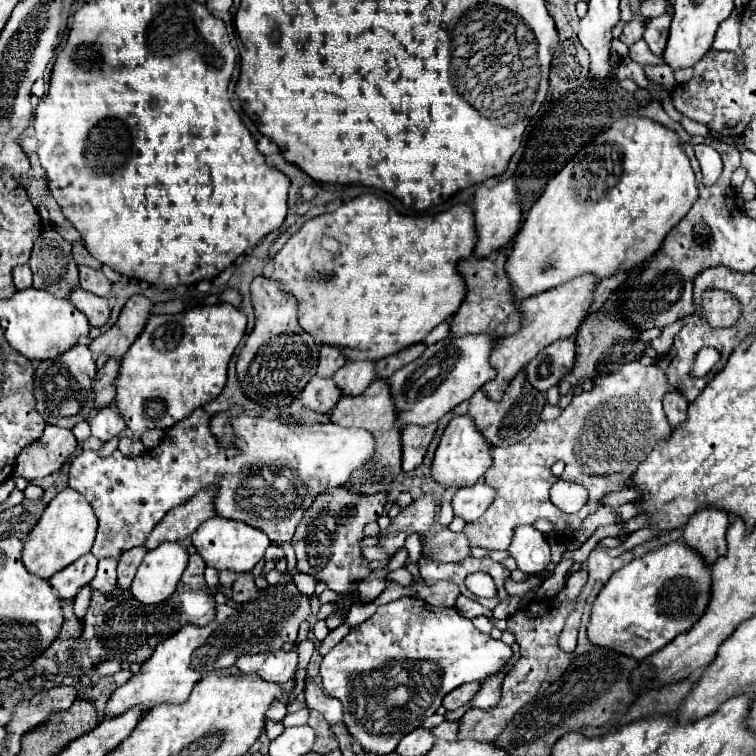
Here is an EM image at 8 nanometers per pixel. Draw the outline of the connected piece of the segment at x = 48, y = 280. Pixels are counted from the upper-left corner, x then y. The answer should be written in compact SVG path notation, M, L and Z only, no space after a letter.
M44 226L30 256L34 288L46 290L56 298L68 298L78 286L78 268L72 258L72 244L52 226Z

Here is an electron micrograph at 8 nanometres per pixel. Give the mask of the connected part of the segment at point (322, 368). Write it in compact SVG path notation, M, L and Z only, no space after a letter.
M322 346L320 350L320 362L318 362L318 376L320 378L332 378L334 372L344 364L344 356L338 348Z

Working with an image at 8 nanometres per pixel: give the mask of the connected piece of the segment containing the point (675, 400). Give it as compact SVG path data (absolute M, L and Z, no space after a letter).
M672 390L664 394L664 412L672 428L680 426L686 420L686 408L688 408L688 400L680 396L680 390Z

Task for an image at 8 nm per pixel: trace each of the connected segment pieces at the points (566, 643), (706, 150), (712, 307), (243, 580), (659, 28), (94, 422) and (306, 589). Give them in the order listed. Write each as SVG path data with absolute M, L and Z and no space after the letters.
M578 596L576 606L574 606L574 610L570 612L570 616L568 616L568 620L566 620L566 626L564 626L564 630L562 630L560 638L558 638L558 646L560 646L560 650L564 650L564 652L572 652L572 650L576 648L576 634L578 634L578 626L580 626L580 610L582 610L584 602L586 602L586 598L582 600L582 598Z
M704 144L694 146L694 154L702 168L702 182L706 186L714 185L723 169L721 156L718 156L710 146L704 146Z
M706 290L704 292L704 320L714 328L726 328L738 322L740 306L724 290Z
M238 574L232 588L232 600L234 602L252 602L259 592L253 574L242 574L242 576Z
M664 14L660 18L652 18L646 22L646 30L644 30L644 40L650 46L650 50L654 54L662 54L666 48L666 40L668 40L668 30L670 30L670 16Z
M114 404L92 414L88 422L90 422L90 428L92 428L92 436L98 438L104 444L110 442L112 438L116 438L126 428L126 424L124 424L122 416L116 412Z
M300 572L292 574L292 578L294 578L294 584L296 584L298 592L302 592L302 596L312 598L314 588L316 588L316 580L312 580L312 576L308 576L308 574L300 574Z

